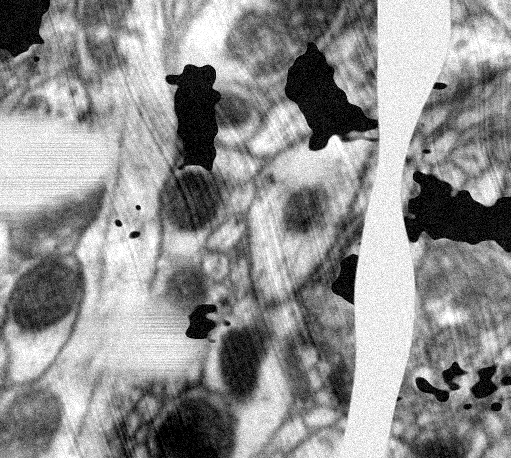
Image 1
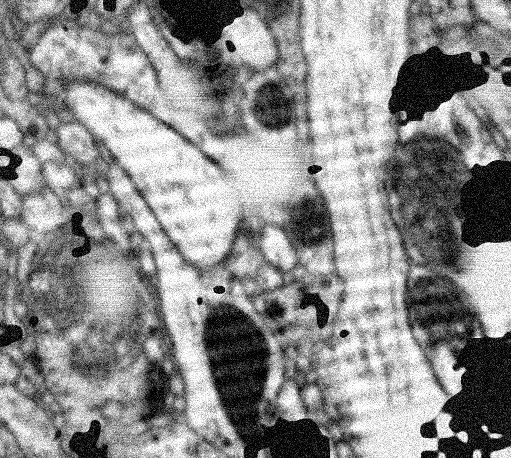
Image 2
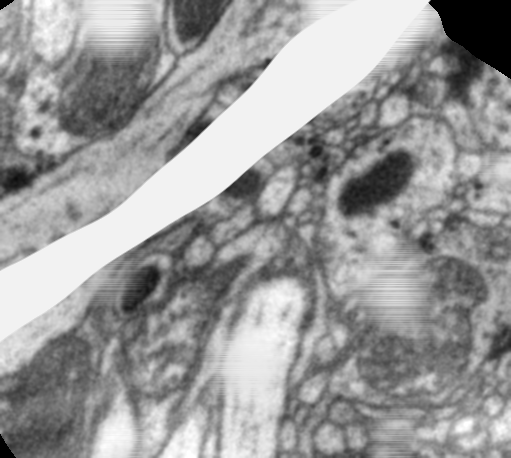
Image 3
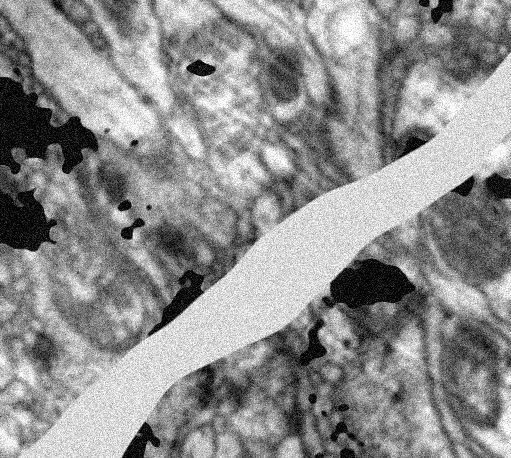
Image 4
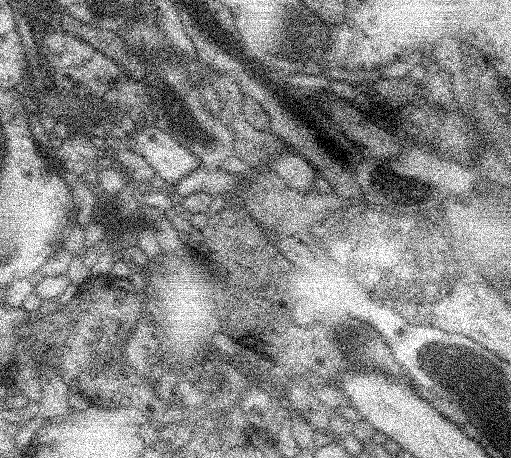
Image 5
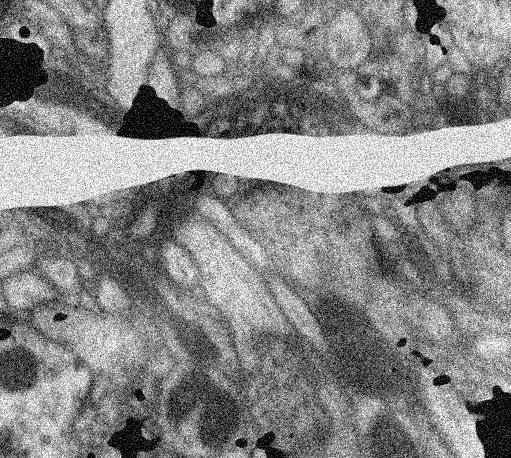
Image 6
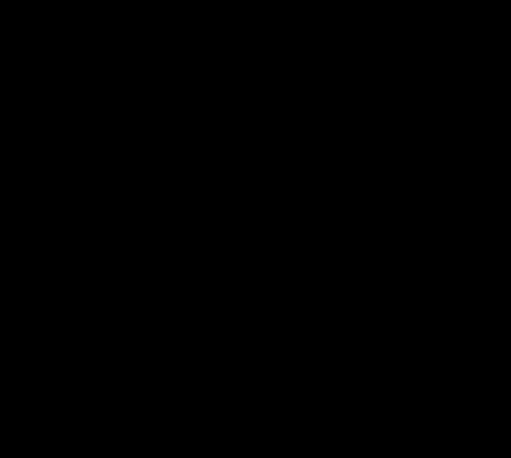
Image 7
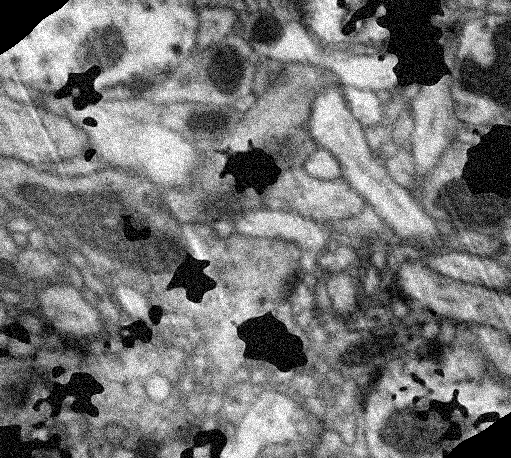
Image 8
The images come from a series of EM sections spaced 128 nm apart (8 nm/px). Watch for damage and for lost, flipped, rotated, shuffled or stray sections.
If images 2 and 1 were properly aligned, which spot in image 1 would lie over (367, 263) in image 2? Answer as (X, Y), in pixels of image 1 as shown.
(120, 261)

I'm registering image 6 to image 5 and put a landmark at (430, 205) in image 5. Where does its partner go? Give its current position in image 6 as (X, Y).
(233, 429)

